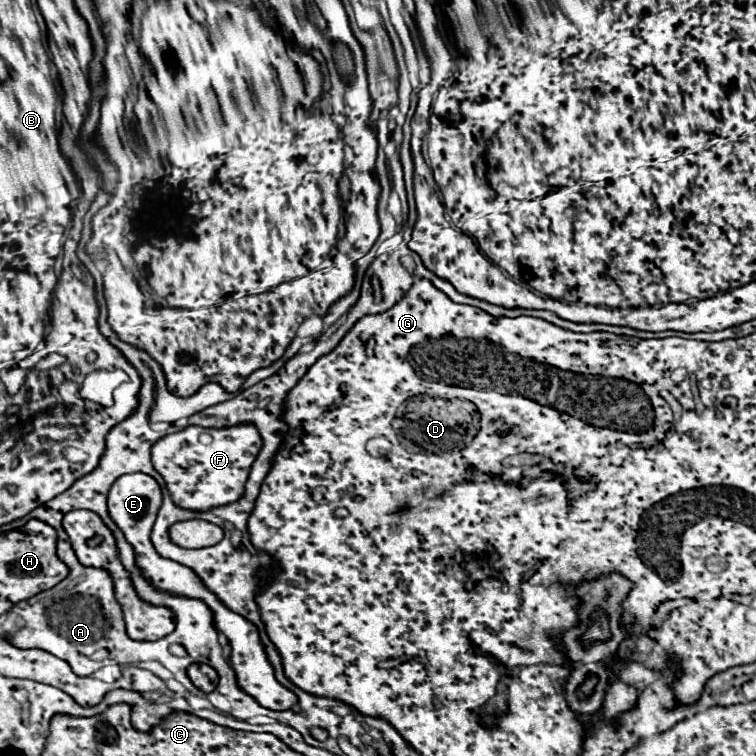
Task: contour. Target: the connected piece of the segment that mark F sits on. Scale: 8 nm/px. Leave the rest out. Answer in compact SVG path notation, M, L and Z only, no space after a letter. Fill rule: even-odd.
M236 424L226 428L188 426L176 434L160 438L152 446L152 462L162 474L174 504L196 512L208 512L208 508L232 504L244 496L244 484L260 448L260 432L256 432L252 424Z

